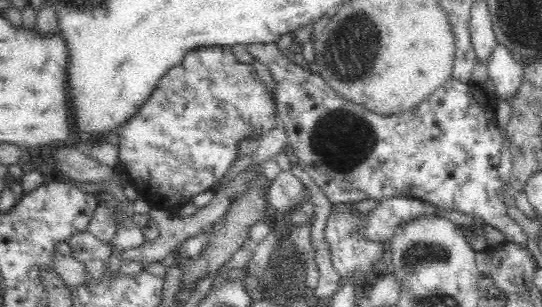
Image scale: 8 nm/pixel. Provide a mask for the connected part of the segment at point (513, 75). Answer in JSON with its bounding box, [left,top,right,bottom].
[487,41,523,97]

